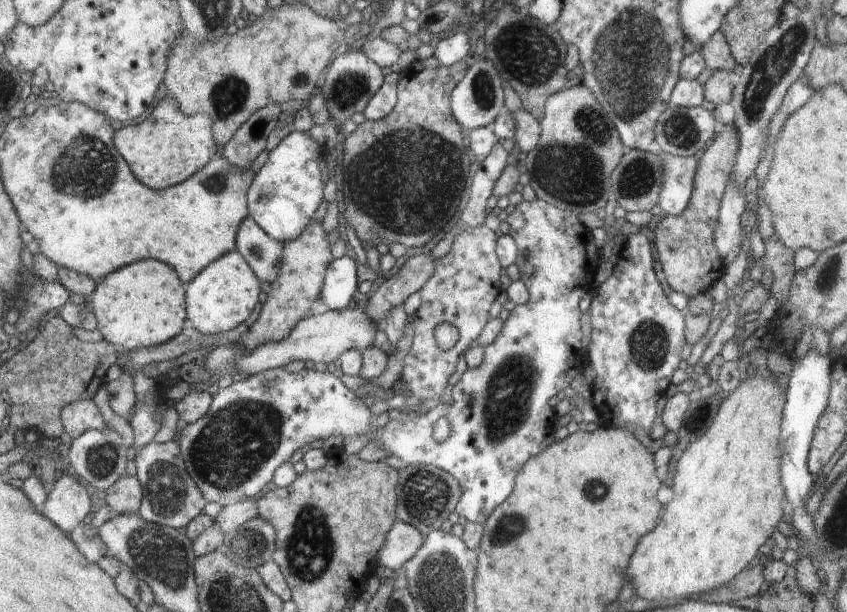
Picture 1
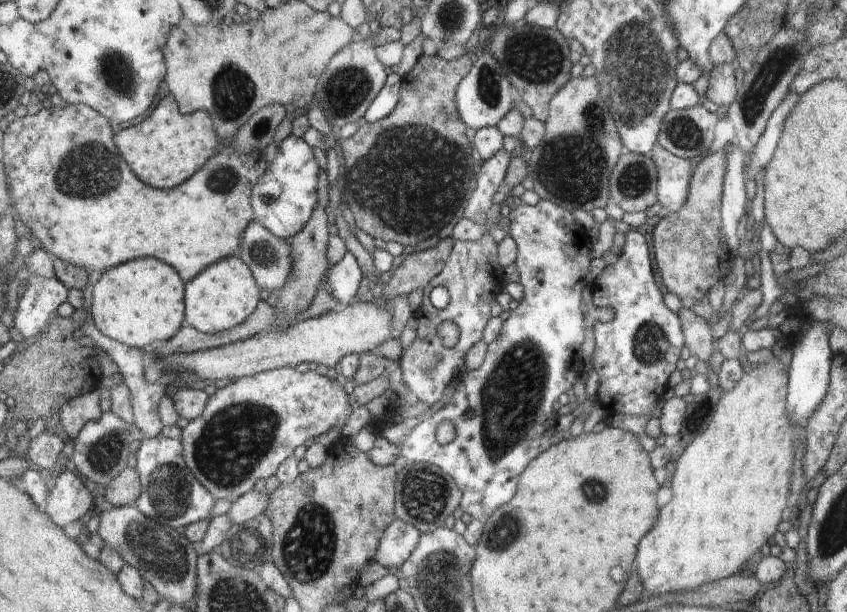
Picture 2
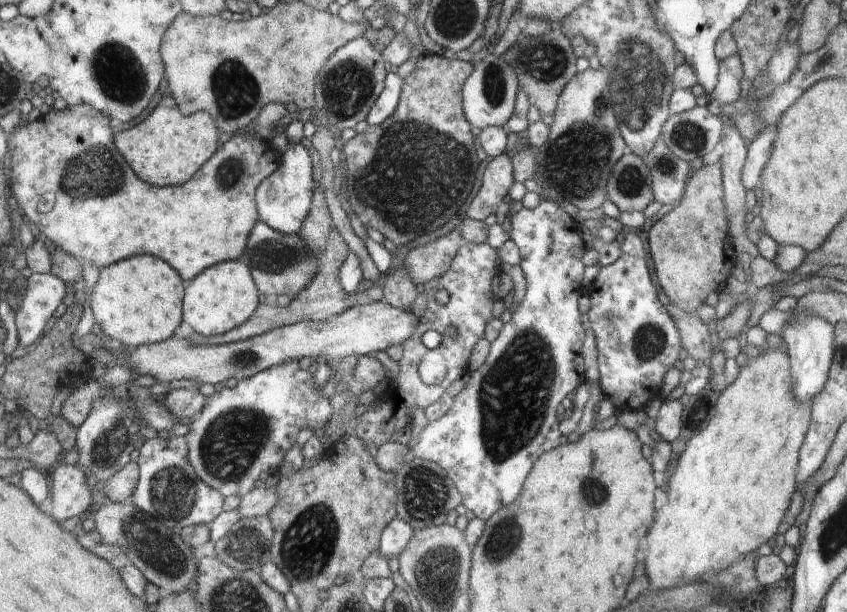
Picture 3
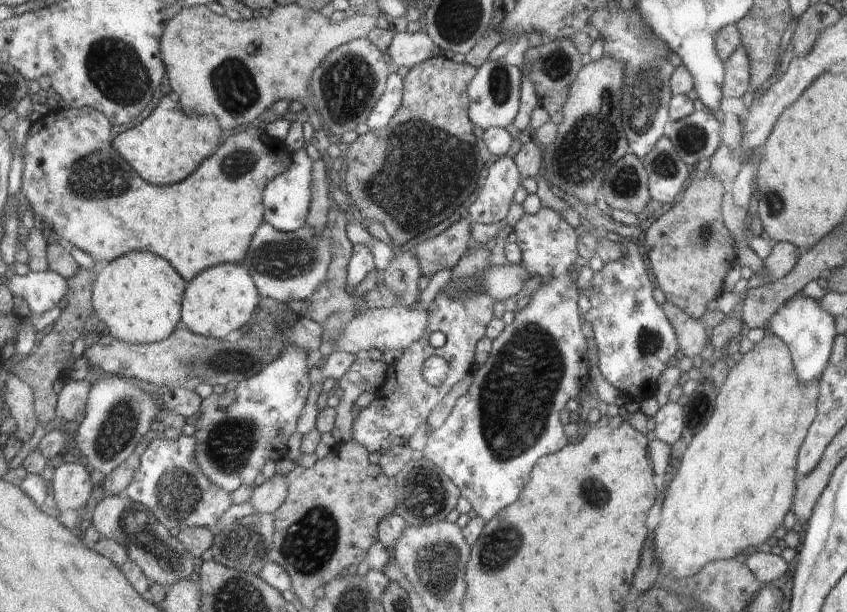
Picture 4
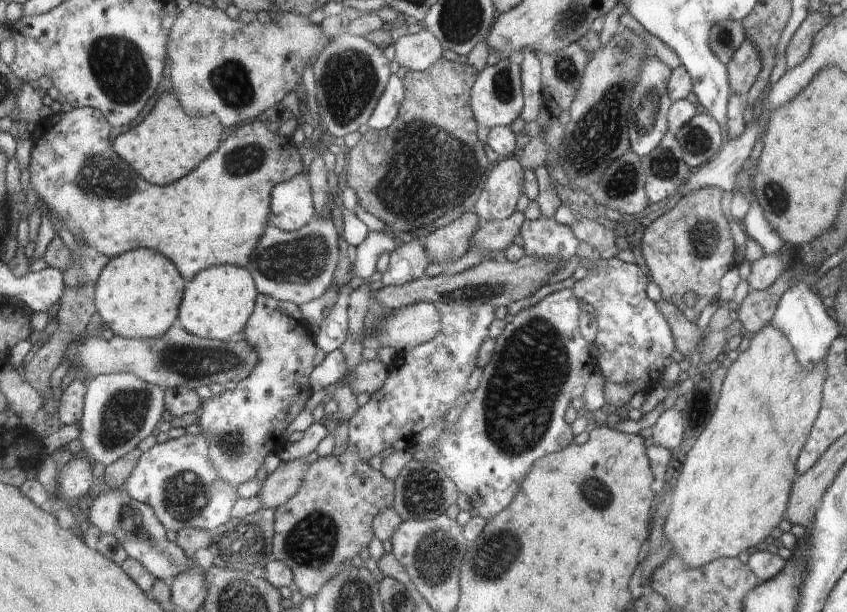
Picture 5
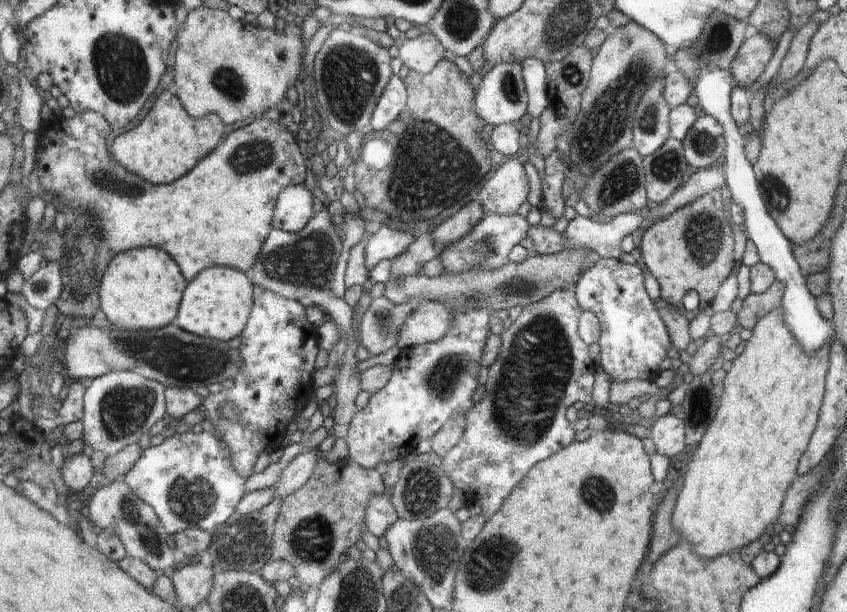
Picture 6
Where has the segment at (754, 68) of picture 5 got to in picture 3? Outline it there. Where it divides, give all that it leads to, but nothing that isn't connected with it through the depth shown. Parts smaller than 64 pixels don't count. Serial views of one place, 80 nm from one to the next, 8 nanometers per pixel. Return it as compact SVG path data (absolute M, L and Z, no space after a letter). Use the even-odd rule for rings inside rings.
M738 52L732 57L721 59L720 80L710 96L712 105L719 107L740 100L740 84L744 79L743 64Z

